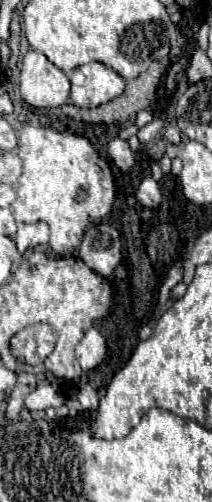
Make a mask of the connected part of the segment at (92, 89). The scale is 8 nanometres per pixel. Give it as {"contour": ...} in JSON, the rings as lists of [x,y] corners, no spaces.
{"contour":[[[91,62],[71,72],[71,102],[79,108],[105,104],[125,90],[125,80],[109,66]]]}

